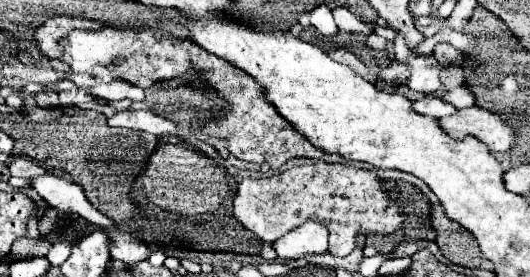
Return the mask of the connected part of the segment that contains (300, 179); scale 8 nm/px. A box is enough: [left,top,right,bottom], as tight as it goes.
[234,161,404,257]

